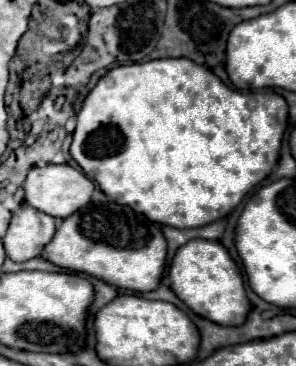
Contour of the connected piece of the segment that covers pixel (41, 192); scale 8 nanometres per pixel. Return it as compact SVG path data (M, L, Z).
M45 164L45 166L33 166L29 170L23 182L23 190L25 190L25 202L31 204L33 208L55 218L67 218L91 202L95 186L83 172L71 168L69 164Z

